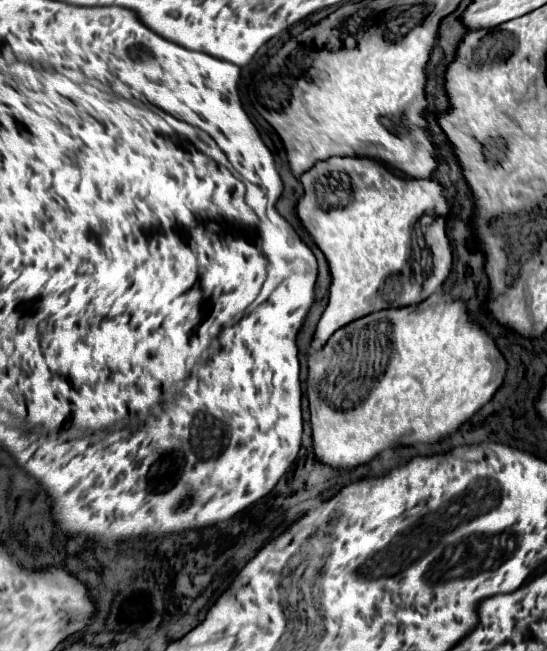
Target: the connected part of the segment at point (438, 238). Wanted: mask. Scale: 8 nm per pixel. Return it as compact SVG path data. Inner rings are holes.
M344 156L314 164L314 168L300 176L300 182L304 184L304 198L298 204L298 218L318 248L326 254L332 276L328 306L312 340L316 350L320 350L332 332L342 328L342 324L348 324L368 312L410 306L426 300L448 278L452 268L452 246L446 232L450 202L444 186L438 180L402 178L378 162L368 164L368 158Z

